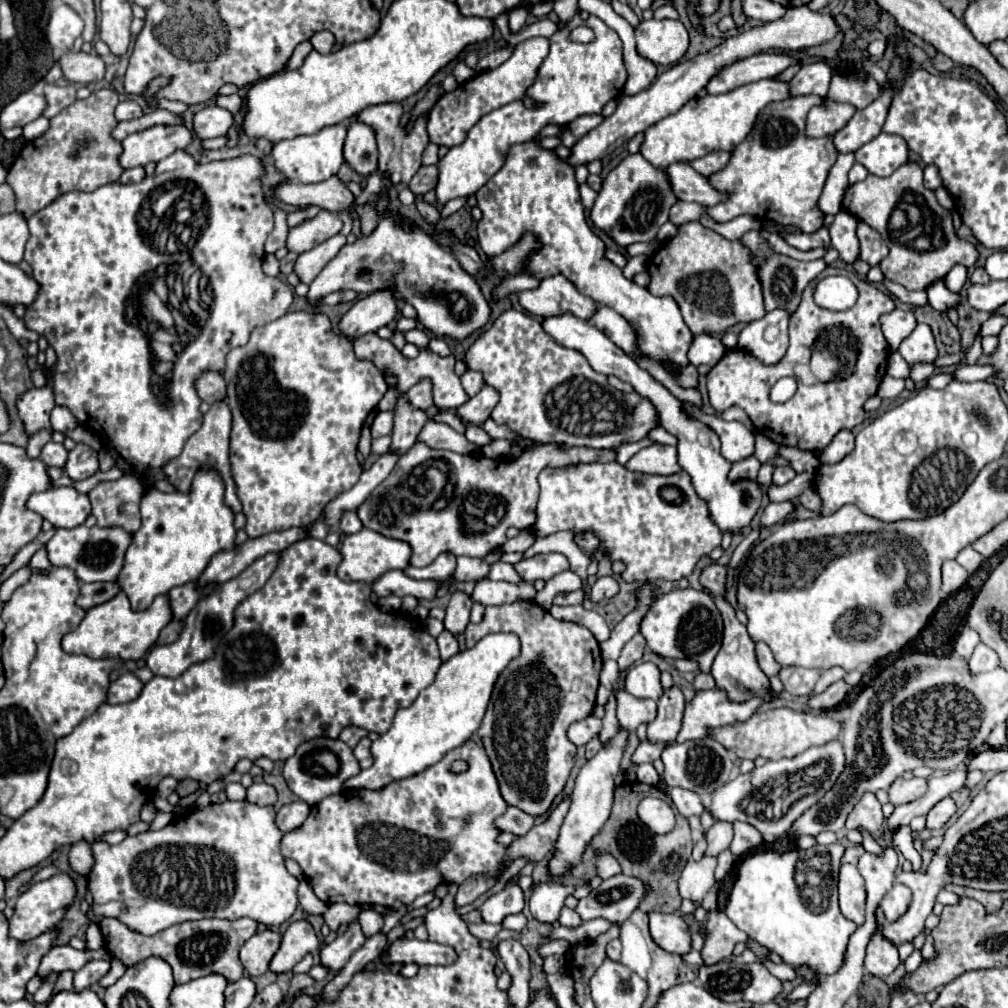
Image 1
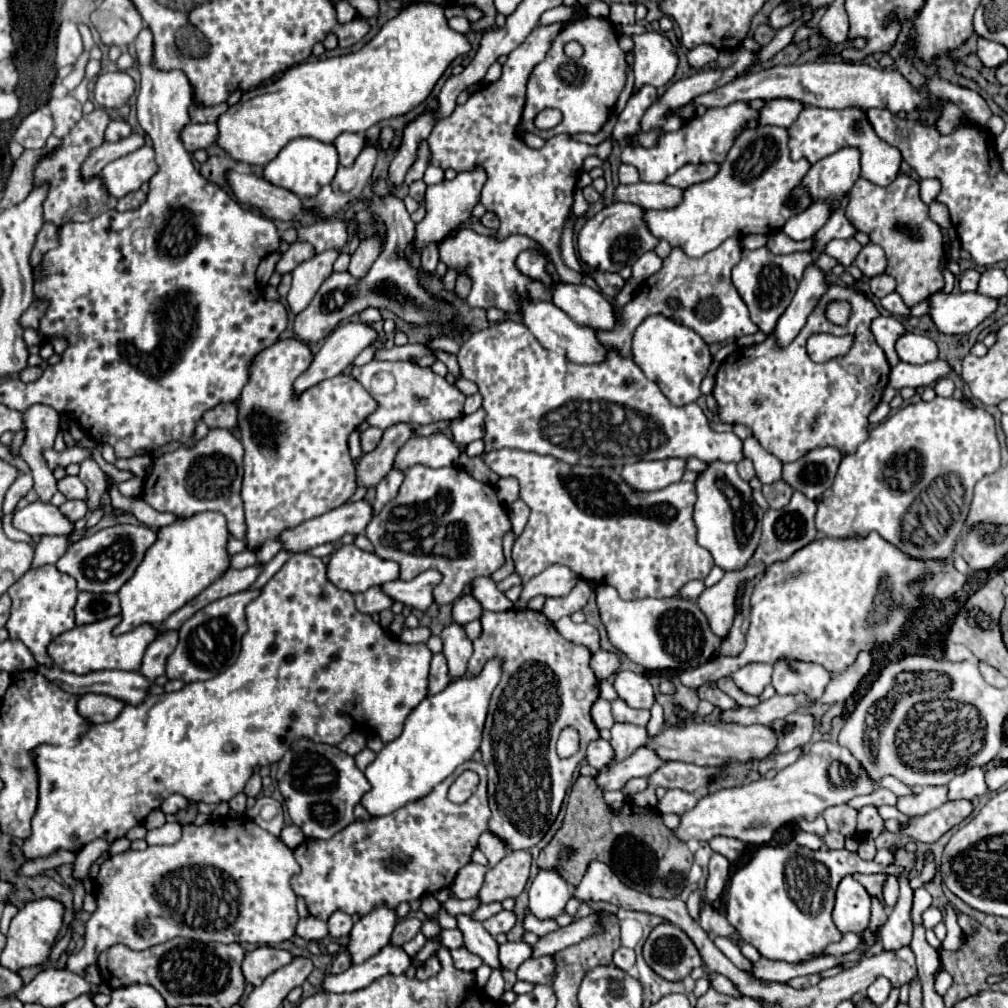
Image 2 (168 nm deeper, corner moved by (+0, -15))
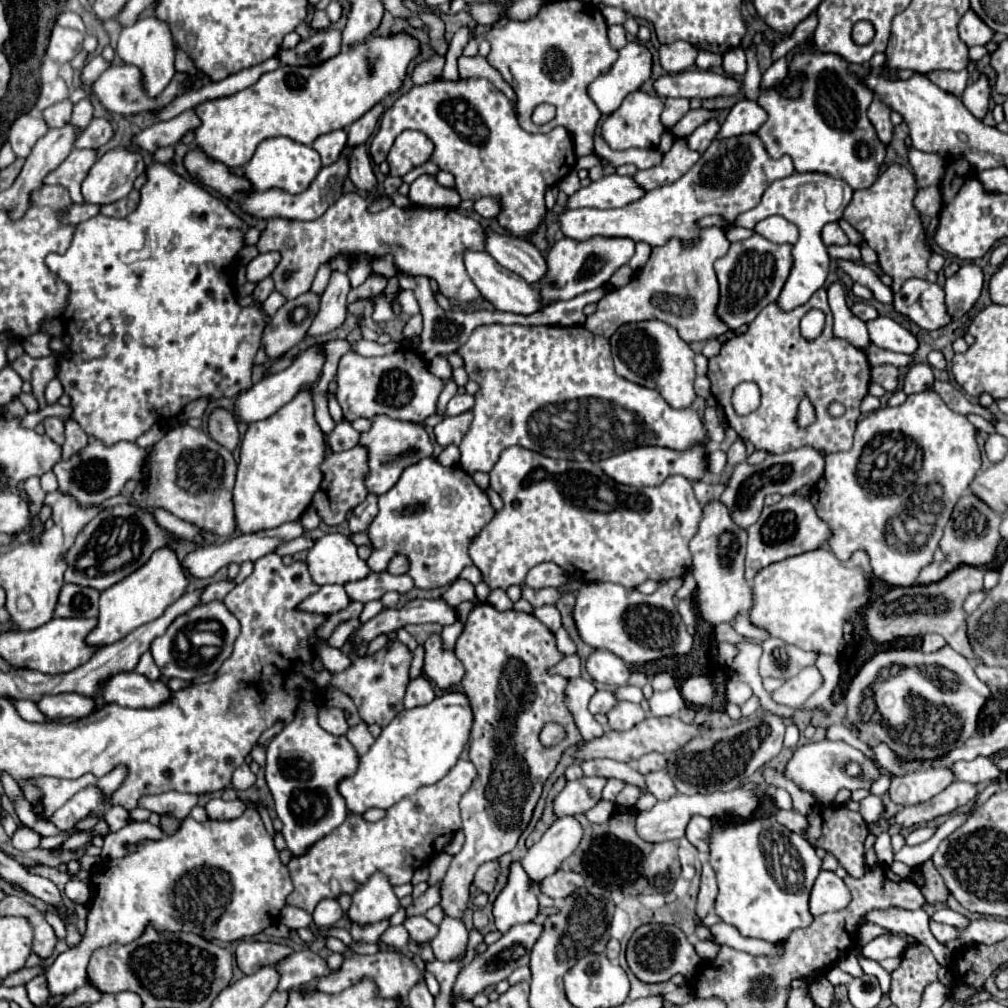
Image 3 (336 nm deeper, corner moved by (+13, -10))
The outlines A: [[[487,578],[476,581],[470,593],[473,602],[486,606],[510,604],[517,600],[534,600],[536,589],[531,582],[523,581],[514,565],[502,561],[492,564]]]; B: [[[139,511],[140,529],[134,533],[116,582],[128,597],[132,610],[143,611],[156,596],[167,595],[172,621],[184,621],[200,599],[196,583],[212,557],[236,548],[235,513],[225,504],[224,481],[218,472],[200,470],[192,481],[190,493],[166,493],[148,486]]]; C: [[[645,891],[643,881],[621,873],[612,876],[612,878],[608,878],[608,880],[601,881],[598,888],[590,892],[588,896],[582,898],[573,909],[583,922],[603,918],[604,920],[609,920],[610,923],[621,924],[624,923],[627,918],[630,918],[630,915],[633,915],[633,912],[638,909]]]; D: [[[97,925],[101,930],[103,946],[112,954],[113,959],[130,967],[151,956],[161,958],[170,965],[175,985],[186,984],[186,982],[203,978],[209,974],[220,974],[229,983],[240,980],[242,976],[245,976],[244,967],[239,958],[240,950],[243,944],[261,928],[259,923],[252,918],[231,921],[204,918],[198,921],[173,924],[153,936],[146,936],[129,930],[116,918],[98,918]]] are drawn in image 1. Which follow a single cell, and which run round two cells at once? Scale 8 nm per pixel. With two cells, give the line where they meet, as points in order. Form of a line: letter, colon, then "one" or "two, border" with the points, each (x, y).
A: two, border (487, 577), (511, 583), (522, 581)
B: two, border (196, 581), (188, 581), (181, 585), (176, 585), (167, 595)
C: one
D: one

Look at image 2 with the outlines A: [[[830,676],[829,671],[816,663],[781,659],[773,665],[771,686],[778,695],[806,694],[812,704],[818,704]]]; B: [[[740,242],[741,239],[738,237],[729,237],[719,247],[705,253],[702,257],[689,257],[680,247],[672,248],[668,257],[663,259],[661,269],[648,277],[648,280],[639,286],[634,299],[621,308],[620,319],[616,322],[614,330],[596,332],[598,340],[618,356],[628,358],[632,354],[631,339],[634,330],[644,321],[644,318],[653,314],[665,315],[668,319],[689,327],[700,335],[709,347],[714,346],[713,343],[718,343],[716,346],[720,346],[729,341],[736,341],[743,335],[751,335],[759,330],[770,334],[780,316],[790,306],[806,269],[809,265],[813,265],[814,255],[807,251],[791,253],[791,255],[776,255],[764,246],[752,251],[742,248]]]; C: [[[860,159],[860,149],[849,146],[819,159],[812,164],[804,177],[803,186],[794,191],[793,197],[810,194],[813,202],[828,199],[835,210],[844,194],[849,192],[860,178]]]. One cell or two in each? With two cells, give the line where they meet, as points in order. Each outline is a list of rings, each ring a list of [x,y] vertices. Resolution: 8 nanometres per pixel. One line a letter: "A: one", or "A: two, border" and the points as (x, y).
A: one
B: two, border (742, 248), (739, 260), (731, 269), (730, 278), (747, 307), (751, 320), (759, 329)
C: one

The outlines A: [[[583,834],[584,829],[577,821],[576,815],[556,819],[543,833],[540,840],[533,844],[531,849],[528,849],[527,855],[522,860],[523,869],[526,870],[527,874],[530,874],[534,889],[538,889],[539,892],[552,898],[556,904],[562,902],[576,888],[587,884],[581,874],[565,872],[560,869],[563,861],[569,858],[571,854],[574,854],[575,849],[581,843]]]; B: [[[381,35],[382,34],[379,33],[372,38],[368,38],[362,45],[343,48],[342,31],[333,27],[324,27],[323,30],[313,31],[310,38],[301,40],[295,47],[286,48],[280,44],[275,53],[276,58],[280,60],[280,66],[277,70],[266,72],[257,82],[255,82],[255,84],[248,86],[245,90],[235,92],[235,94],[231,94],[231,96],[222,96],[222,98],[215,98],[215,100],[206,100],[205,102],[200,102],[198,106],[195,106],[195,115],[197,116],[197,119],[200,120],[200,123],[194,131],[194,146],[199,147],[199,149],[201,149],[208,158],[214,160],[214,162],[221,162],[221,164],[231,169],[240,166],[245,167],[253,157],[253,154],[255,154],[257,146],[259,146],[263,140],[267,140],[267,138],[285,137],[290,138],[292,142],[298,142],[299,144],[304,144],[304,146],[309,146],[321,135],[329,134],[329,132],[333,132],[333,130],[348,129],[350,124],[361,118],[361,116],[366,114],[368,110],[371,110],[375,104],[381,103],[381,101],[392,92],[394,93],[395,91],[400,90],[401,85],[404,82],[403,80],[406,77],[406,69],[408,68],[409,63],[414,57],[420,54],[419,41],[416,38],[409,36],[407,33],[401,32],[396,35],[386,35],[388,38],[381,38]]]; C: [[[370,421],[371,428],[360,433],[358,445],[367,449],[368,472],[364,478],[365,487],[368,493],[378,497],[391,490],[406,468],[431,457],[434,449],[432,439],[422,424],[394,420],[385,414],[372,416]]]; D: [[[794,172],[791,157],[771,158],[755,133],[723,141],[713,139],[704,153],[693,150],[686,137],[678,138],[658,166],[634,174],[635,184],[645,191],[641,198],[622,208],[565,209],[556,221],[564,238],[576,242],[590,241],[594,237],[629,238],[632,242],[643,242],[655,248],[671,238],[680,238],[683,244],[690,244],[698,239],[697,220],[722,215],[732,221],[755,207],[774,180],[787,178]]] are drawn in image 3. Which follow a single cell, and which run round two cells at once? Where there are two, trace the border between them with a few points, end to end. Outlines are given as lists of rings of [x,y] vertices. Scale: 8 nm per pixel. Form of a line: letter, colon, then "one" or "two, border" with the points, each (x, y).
A: two, border (560, 869), (543, 877), (538, 882), (538, 888)
B: two, border (343, 48), (336, 56), (317, 65), (280, 65)
C: one
D: two, border (701, 153), (698, 159), (680, 178), (671, 183), (645, 191)

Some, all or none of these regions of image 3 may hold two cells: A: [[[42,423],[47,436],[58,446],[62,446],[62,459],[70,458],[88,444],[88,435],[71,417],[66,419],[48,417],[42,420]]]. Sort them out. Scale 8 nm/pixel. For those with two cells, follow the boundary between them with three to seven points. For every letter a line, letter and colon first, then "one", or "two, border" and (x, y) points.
A: two, border (64, 419), (64, 441), (62, 445)

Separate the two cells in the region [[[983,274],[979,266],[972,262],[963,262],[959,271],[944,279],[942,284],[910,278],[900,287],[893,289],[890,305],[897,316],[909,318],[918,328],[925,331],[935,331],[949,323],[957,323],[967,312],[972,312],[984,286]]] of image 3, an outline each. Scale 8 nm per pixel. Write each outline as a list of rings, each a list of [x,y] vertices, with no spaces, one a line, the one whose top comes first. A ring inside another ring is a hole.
[[[963,262],[959,271],[942,282],[946,310],[953,323],[957,323],[967,312],[972,312],[983,289],[983,271],[972,262]]]
[[[910,278],[892,291],[890,303],[897,316],[905,316],[918,328],[935,331],[953,323],[946,310],[942,284]]]

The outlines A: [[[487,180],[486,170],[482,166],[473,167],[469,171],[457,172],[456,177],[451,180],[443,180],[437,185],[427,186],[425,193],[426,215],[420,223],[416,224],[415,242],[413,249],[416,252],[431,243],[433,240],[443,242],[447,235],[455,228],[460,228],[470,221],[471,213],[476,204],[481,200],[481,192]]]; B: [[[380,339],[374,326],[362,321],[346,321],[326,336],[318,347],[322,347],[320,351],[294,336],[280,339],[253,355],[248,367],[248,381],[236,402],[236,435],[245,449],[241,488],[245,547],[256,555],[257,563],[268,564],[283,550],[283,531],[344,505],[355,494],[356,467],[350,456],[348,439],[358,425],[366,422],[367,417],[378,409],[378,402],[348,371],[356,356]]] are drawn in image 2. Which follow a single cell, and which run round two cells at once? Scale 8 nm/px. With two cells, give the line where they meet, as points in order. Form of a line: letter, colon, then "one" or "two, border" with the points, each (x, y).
A: one
B: two, border (315, 351), (307, 369), (293, 383), (293, 388), (297, 392), (324, 378), (347, 372)

